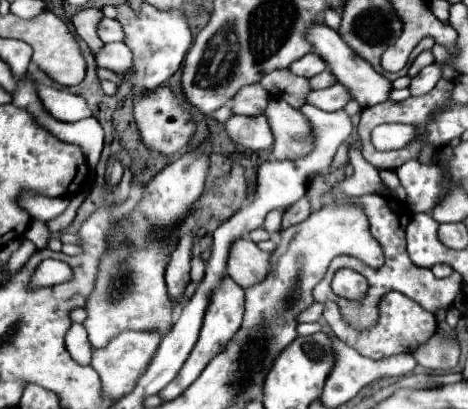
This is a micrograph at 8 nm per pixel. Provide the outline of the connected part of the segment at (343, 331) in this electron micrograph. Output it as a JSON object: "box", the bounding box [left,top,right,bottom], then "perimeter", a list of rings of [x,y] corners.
{"box":[324,292,438,360],"perimeter":[[[388,292],[382,300],[380,300],[380,318],[378,324],[374,328],[370,328],[368,332],[356,332],[350,326],[344,324],[340,310],[334,302],[326,302],[324,304],[324,320],[332,326],[334,334],[346,342],[348,346],[352,346],[354,350],[358,350],[362,356],[372,358],[372,360],[384,360],[396,354],[412,354],[420,344],[428,342],[428,338],[436,332],[438,328],[438,320],[434,314],[426,312],[422,306],[418,306],[412,298],[400,294],[400,292]]]}

